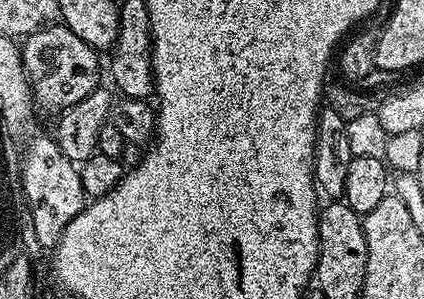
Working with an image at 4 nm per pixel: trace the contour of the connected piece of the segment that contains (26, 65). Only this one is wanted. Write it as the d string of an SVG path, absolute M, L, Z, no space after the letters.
M62 25L43 26L22 40L23 68L31 86L34 106L43 111L62 113L77 101L89 97L100 86L99 55L96 48L85 45L77 33Z

